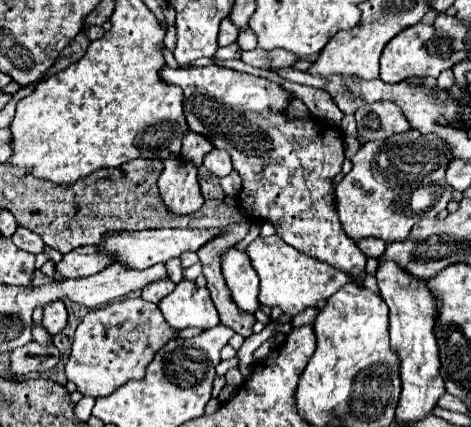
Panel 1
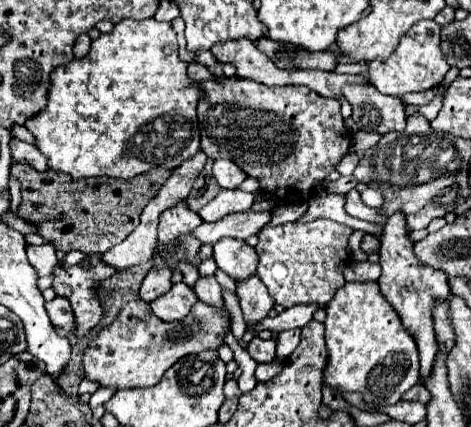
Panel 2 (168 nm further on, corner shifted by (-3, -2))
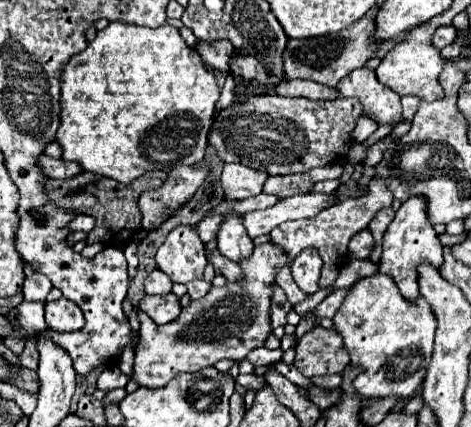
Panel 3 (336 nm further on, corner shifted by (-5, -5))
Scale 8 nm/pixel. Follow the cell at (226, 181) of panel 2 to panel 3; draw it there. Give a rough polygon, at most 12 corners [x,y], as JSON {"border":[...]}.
{"border":[[241,163],[223,167],[227,199],[247,199],[263,191],[269,175]]}

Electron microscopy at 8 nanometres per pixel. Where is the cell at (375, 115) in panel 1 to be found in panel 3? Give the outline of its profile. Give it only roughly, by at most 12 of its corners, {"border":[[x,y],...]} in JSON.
{"border":[[369,67],[337,91],[357,97],[377,125],[401,121],[401,97]]}

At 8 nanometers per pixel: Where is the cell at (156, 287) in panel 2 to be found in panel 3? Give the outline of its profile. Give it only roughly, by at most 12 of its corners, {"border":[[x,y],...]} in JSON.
{"border":[[155,269],[145,279],[147,295],[171,293],[169,277]]}

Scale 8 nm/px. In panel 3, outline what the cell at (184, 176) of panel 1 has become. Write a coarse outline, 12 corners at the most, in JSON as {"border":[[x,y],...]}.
{"border":[[187,225],[157,251],[173,283],[203,279],[205,245]]}

